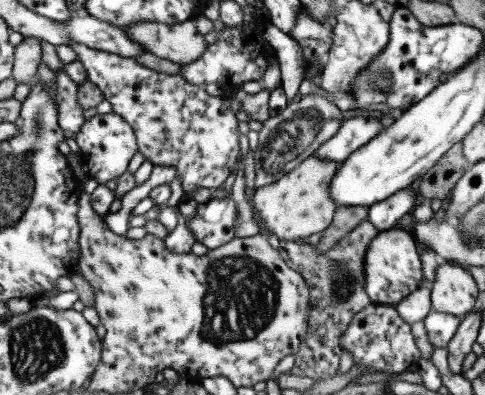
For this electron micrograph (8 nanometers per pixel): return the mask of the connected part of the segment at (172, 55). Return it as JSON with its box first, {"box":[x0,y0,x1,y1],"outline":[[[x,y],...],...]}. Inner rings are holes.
{"box":[121,20,208,66],"outline":[[[194,20],[172,25],[157,21],[139,21],[139,23],[133,23],[133,25],[125,25],[121,29],[133,42],[141,44],[146,52],[170,62],[175,62],[180,66],[196,62],[197,58],[200,58],[201,54],[205,52],[208,45],[203,35],[197,30]]]}

